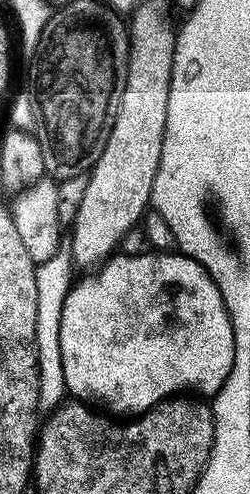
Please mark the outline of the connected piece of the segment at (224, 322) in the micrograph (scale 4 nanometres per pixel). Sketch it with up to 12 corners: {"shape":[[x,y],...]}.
{"shape":[[181,252],[115,253],[66,293],[71,399],[137,416],[213,396],[220,288]]}

